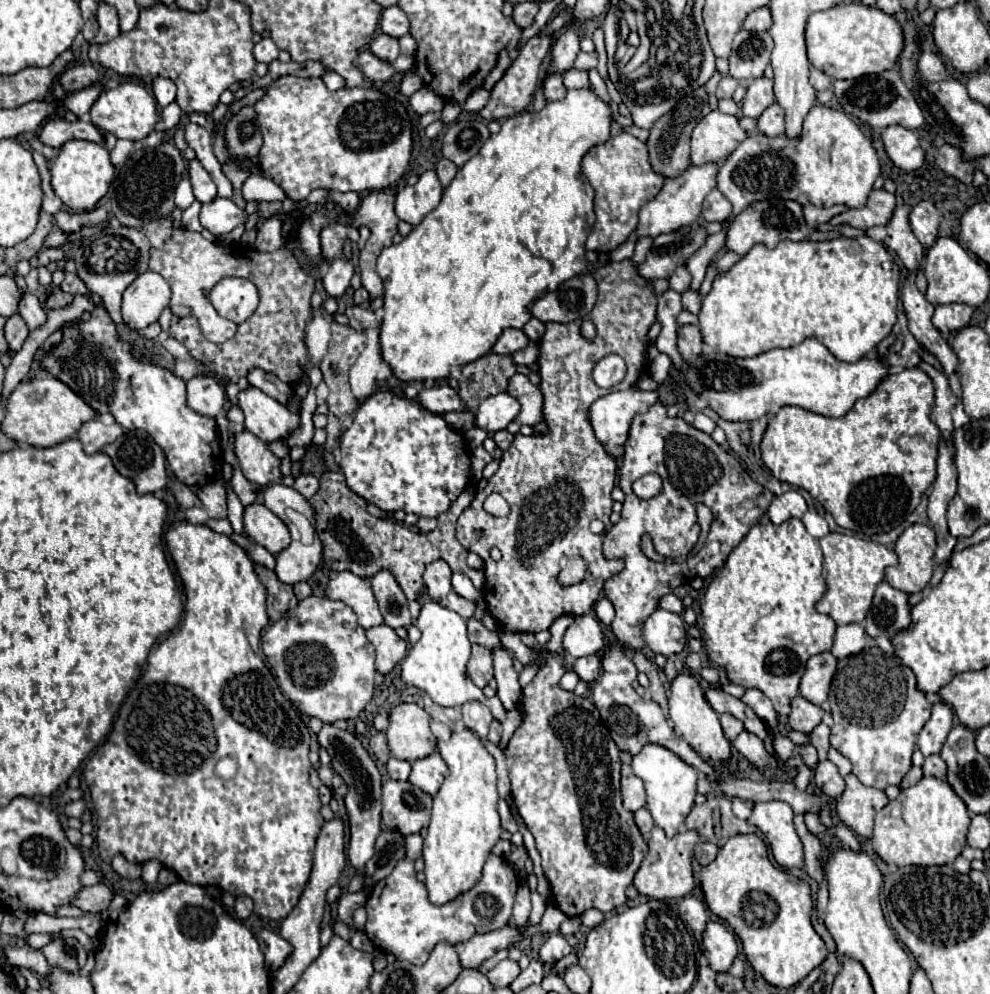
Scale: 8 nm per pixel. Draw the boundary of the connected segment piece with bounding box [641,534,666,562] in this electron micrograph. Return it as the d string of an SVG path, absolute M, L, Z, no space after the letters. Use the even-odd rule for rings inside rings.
M644 535L641 541L641 549L646 554L646 556L656 562L664 562L666 560L665 557L658 554L653 546L652 540L649 535Z

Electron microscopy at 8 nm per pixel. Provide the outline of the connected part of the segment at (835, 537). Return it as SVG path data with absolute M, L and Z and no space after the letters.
M833 532L823 536L819 544L823 552L823 578L827 582L827 592L815 604L817 612L831 616L837 626L863 622L867 610L871 608L875 588L883 580L885 568L897 564L897 554L873 540Z

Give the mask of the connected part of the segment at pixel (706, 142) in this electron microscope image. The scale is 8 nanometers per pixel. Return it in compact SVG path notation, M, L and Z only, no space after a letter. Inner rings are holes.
M711 110L691 132L691 162L721 162L743 138L747 138L747 134L741 130L735 116Z

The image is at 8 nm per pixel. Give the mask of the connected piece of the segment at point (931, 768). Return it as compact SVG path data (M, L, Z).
M933 754L933 756L925 758L925 764L923 764L923 772L925 772L925 776L933 776L933 778L941 778L941 780L945 780L945 772L947 772L947 766L945 766L945 762L941 760L941 756Z

